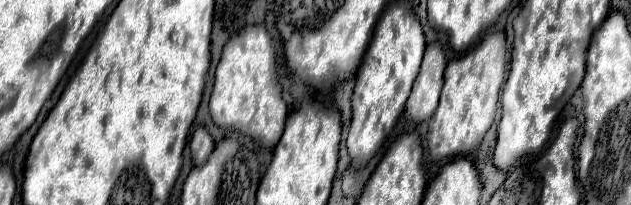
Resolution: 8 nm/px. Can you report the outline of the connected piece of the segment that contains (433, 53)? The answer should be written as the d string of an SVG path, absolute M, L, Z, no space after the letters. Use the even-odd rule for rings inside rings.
M439 43L427 45L421 71L413 83L413 91L407 99L405 115L413 121L425 121L429 119L439 101L439 93L443 87L443 71L445 71L447 59Z

